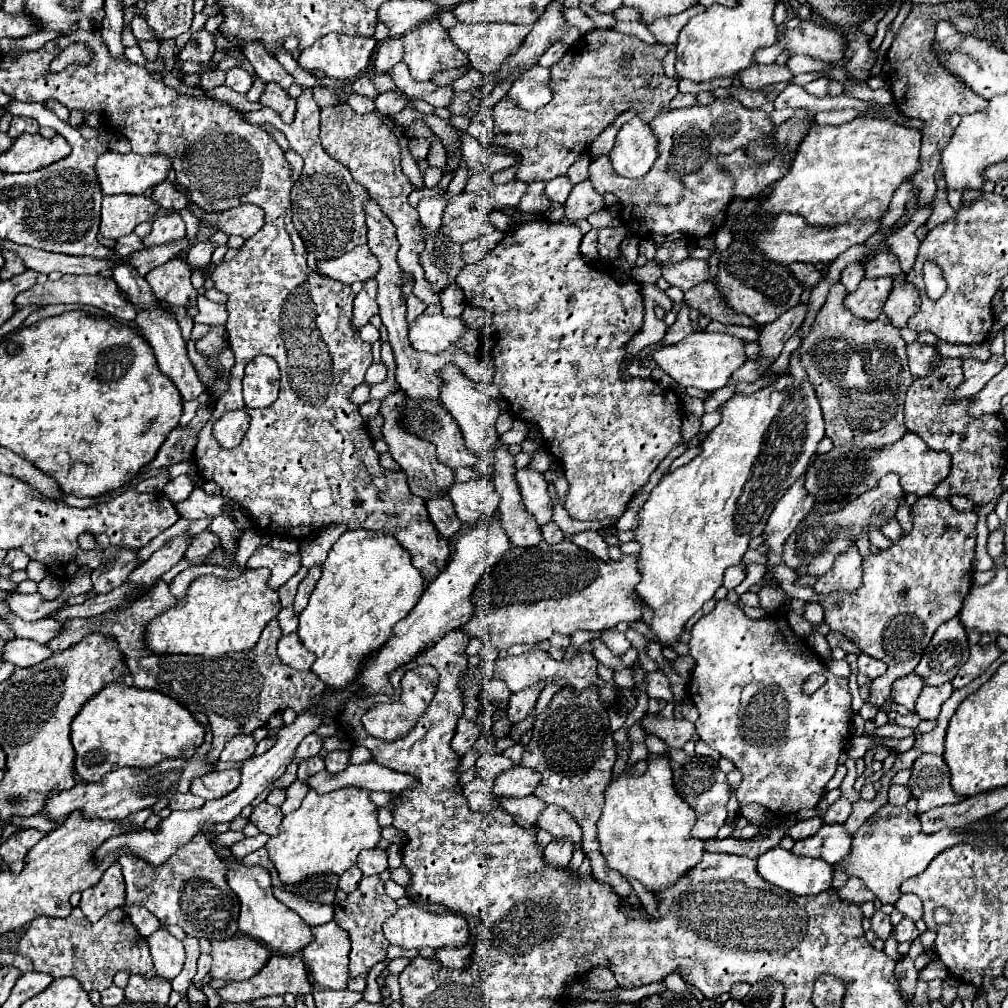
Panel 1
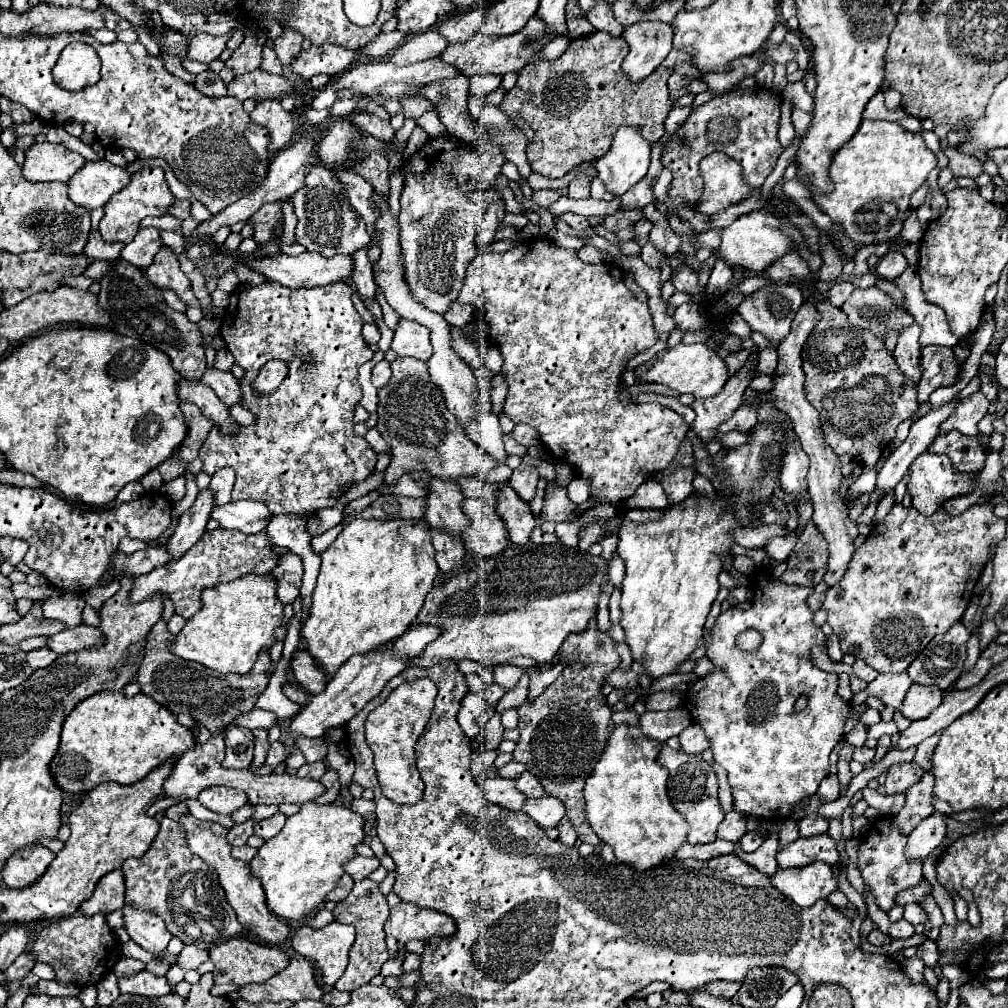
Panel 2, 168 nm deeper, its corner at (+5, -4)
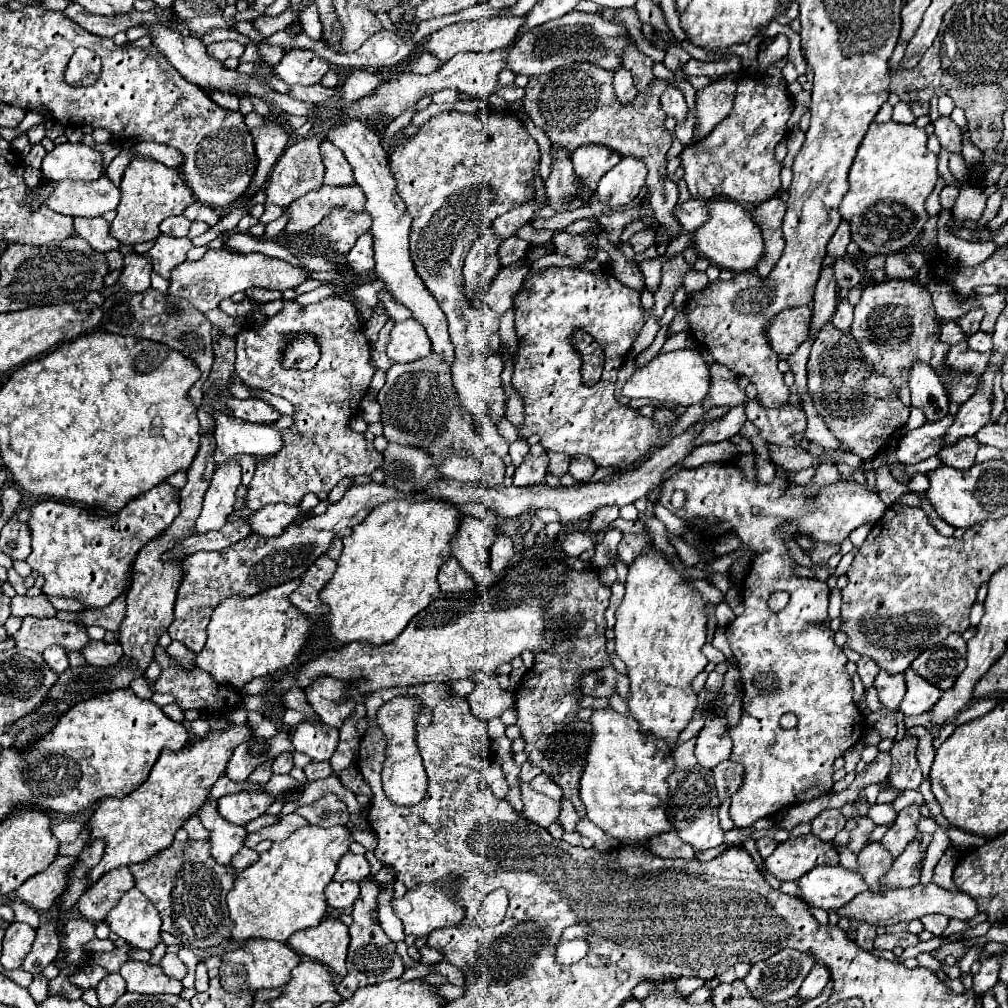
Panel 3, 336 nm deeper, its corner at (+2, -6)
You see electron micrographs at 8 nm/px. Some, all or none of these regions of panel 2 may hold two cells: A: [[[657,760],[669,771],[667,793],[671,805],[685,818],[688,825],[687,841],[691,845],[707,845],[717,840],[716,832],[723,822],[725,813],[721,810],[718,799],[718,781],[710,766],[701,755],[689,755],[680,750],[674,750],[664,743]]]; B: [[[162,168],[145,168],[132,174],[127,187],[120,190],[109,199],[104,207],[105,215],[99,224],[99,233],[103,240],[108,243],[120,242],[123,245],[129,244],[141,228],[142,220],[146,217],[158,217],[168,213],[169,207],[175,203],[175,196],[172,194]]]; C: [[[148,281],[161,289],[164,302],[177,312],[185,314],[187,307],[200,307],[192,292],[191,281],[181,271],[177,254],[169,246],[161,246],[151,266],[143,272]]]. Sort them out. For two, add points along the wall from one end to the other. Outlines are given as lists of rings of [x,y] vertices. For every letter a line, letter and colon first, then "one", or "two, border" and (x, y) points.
A: one
B: one
C: two, border (161, 289), (165, 287), (170, 289), (187, 306)

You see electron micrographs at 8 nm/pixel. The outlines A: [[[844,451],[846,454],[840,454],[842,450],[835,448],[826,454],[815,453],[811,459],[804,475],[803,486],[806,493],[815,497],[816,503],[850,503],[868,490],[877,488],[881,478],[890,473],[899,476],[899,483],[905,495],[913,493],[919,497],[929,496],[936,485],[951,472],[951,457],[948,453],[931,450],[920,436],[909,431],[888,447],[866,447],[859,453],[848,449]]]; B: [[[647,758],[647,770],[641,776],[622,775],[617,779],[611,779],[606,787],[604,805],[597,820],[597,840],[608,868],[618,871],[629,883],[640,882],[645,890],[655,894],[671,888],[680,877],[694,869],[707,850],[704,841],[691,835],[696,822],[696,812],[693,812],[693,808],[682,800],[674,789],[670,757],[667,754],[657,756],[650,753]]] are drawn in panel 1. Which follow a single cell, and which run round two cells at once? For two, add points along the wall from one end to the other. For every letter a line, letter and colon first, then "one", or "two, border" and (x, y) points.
A: one
B: one

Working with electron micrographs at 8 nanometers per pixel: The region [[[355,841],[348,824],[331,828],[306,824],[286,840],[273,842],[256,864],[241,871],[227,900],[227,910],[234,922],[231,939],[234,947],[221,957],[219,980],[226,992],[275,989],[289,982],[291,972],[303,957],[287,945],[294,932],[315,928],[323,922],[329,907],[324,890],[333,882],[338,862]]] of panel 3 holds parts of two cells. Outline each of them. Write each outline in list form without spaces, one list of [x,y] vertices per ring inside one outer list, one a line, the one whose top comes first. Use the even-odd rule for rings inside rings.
[[[310,823],[298,828],[286,840],[273,842],[267,851],[259,854],[260,859],[256,864],[251,864],[246,870],[241,871],[239,880],[234,881],[234,886],[226,897],[227,910],[234,922],[234,929],[231,931],[234,944],[241,944],[250,939],[277,940],[287,943],[288,937],[294,932],[315,928],[323,922],[329,907],[324,890],[330,882],[333,882],[338,862],[349,852],[350,845],[354,842],[348,824],[327,828]]]
[[[250,939],[234,945],[233,949],[223,954],[219,966],[219,980],[222,988],[230,993],[256,991],[259,988],[281,988],[289,982],[293,968],[298,966],[302,959],[303,957],[289,948],[287,943],[277,940]]]

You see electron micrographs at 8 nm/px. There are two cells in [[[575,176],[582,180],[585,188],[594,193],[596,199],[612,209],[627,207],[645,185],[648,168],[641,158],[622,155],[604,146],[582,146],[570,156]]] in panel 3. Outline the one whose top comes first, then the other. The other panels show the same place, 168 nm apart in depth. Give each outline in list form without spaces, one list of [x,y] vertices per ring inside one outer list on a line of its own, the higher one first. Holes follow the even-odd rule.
[[[588,145],[576,149],[570,158],[575,176],[582,180],[586,189],[595,193],[600,177],[623,157],[610,148]]]
[[[626,156],[600,177],[594,196],[612,209],[627,207],[645,185],[648,168],[641,158]]]

